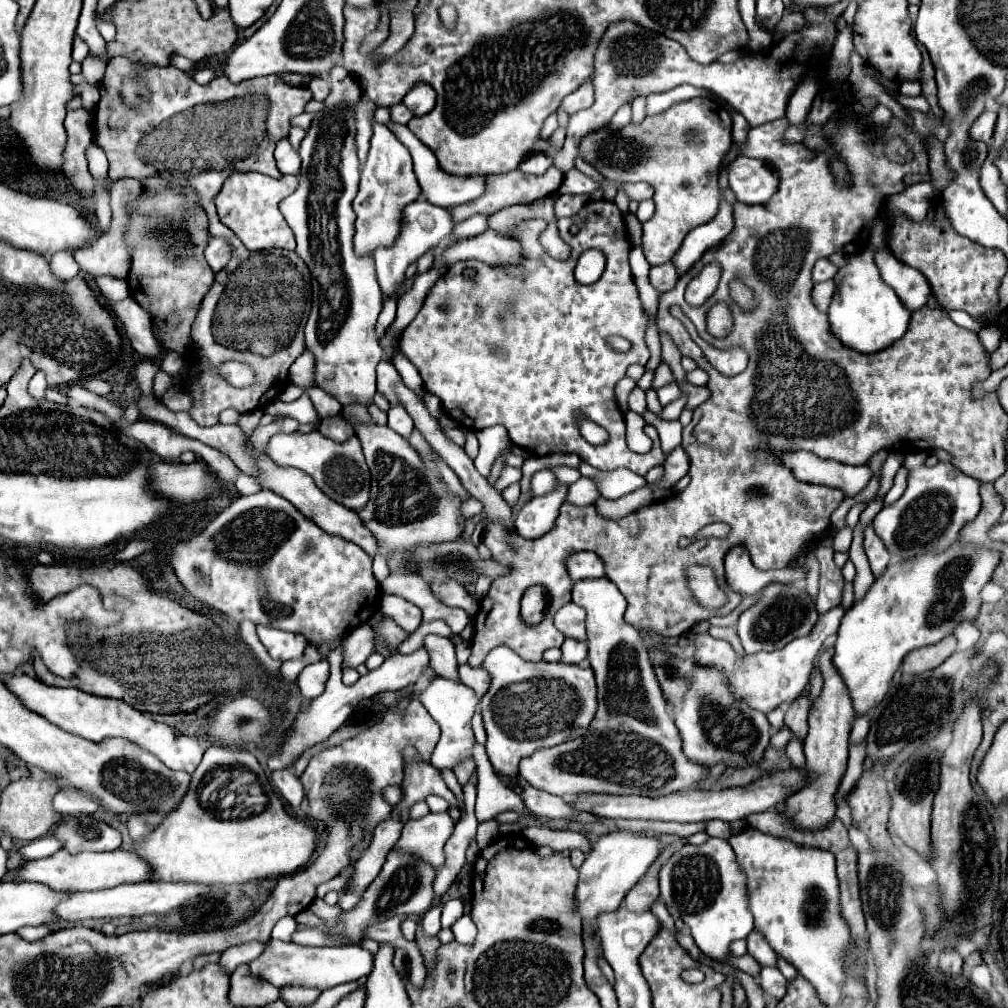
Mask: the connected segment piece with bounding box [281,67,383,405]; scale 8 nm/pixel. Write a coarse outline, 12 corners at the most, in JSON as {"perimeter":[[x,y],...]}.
{"perimeter":[[335,67],[281,213],[313,283],[315,383],[369,405],[375,263],[353,249],[357,79]]}

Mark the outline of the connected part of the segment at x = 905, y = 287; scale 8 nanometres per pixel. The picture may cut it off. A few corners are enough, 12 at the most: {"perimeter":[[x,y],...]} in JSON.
{"perimeter":[[885,249],[875,263],[887,285],[909,307],[921,309],[931,287],[921,271]]}

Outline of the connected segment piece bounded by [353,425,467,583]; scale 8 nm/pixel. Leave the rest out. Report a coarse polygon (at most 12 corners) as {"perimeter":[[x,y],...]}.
{"perimeter":[[353,425],[371,469],[359,517],[387,555],[455,541],[461,499],[407,439]]}

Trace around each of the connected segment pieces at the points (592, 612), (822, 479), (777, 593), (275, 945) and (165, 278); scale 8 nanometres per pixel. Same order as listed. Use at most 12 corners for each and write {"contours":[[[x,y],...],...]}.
{"contours":[[[583,579],[597,713],[521,759],[551,795],[669,795],[685,757],[621,591]],[[787,451],[781,461],[799,481],[841,489],[855,497],[871,477],[809,451]],[[771,583],[741,613],[745,653],[777,651],[817,623],[805,589]],[[277,939],[249,963],[275,987],[329,989],[373,971],[359,945]],[[145,189],[127,201],[131,297],[165,349],[193,351],[191,323],[215,273],[203,209]]]}

